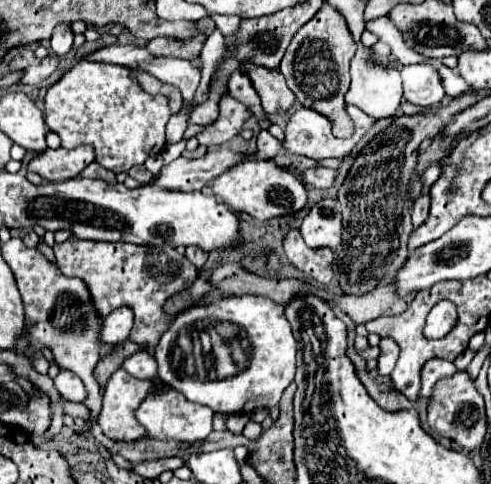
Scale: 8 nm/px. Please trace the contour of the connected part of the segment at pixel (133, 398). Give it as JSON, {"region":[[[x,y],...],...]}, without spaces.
{"region":[[[120,367],[106,383],[106,393],[104,393],[104,403],[102,403],[102,413],[100,413],[100,427],[104,431],[104,435],[112,441],[138,441],[142,437],[146,437],[146,431],[142,429],[142,425],[138,425],[138,419],[134,417],[134,409],[150,395],[154,393],[154,387],[150,385],[150,381],[142,381],[132,377],[130,373],[126,373],[124,367]]]}

